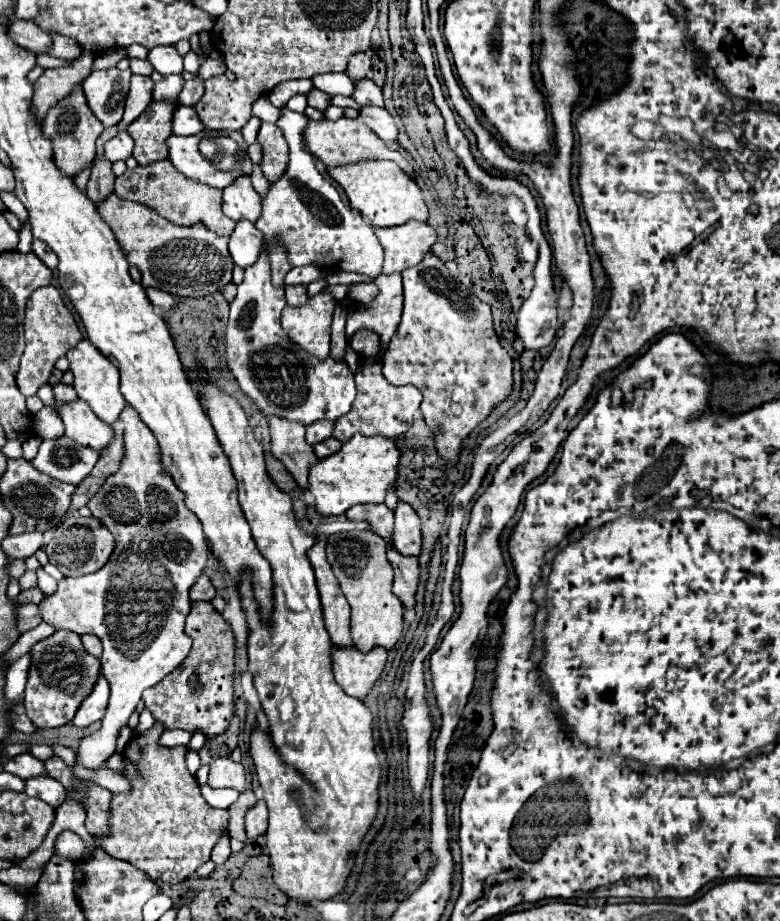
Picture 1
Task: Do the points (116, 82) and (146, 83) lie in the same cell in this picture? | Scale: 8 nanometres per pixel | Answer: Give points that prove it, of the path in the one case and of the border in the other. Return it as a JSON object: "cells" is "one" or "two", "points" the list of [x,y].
{"cells":"two","points":[[116,125],[122,119],[126,98],[129,92],[130,80],[133,74]]}

